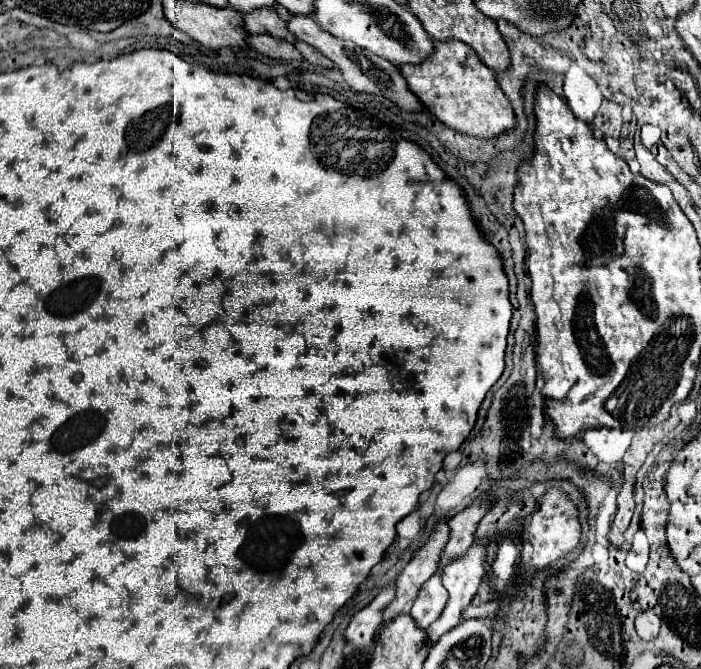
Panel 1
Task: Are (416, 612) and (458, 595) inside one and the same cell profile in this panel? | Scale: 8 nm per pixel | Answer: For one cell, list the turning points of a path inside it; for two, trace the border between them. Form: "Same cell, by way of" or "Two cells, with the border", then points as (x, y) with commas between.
Two cells, with the border (427, 628), (441, 616), (442, 610), (446, 607), (446, 602), (449, 602), (449, 592), (446, 592), (445, 586), (442, 584), (441, 572)

